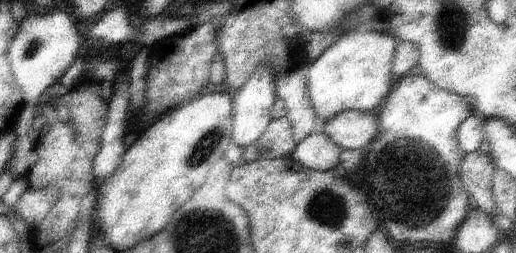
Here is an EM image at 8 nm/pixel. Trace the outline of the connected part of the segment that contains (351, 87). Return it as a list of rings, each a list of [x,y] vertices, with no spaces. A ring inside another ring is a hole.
[[[355,29],[337,37],[337,41],[313,63],[307,79],[307,93],[317,113],[317,127],[323,129],[323,123],[339,115],[341,111],[379,111],[387,101],[389,93],[395,87],[393,79],[393,59],[395,59],[395,37],[389,33],[379,33],[371,29]]]

